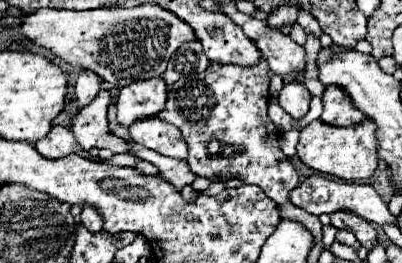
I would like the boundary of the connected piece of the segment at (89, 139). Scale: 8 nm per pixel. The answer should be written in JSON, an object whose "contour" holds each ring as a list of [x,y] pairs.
{"contour":[[[101,90],[89,106],[81,108],[79,114],[73,116],[71,132],[75,134],[75,140],[83,150],[97,146],[97,148],[109,148],[115,154],[129,152],[131,144],[111,134],[107,128],[107,118],[105,118],[107,106],[109,106],[109,92]]]}

